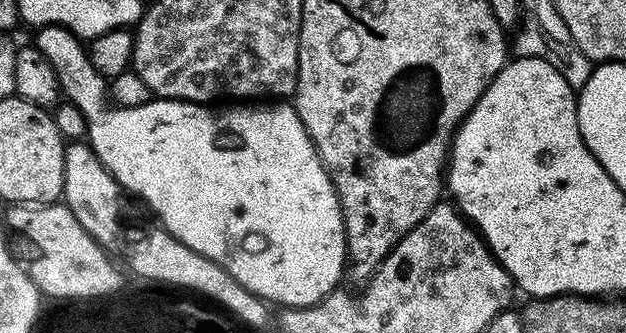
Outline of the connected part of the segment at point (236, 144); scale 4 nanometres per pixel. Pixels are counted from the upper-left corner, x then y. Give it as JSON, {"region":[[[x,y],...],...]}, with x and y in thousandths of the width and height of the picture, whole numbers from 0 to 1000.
{"region":[[[64,78],[58,114],[53,114],[54,135],[81,192],[91,216],[94,264],[102,297],[107,294],[117,315],[126,318],[133,354],[139,363],[137,423],[152,450],[152,465],[161,480],[161,492],[171,498],[171,514],[185,535],[198,574],[222,571],[222,583],[241,616],[241,631],[254,643],[252,664],[272,703],[289,733],[313,751],[321,769],[340,781],[361,805],[393,871],[404,877],[412,895],[428,910],[447,907],[452,925],[489,925],[508,919],[524,883],[537,868],[542,832],[550,832],[551,790],[554,784],[554,697],[548,685],[548,631],[542,622],[542,592],[529,550],[529,535],[518,505],[503,438],[497,429],[497,411],[481,372],[478,339],[465,312],[369,312],[364,330],[343,330],[350,324],[332,324],[329,315],[315,306],[278,306],[273,294],[243,300],[222,321],[200,321],[185,315],[184,330],[171,321],[174,309],[174,270],[168,255],[152,270],[155,219],[150,192],[145,186],[144,159],[136,147],[129,117],[110,96],[102,78]]]}

